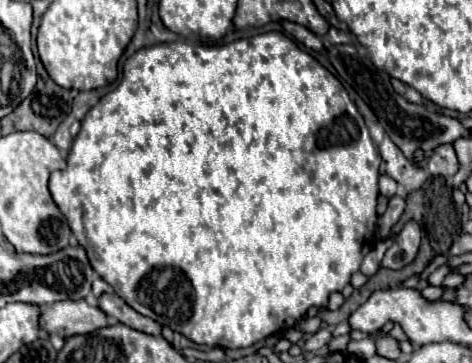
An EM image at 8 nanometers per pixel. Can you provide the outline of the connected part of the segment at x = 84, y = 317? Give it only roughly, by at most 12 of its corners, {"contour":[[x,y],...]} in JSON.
{"contour":[[86,300],[42,306],[48,336],[70,338],[104,328],[108,318]]}

